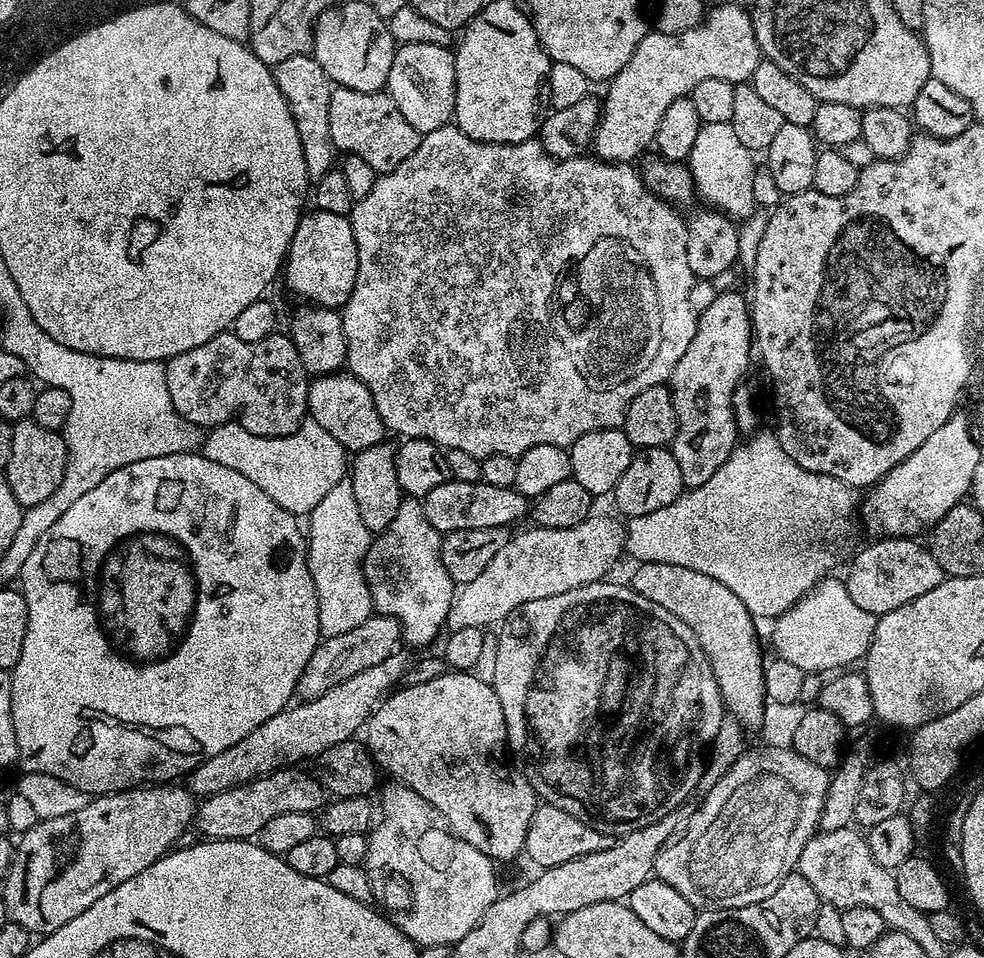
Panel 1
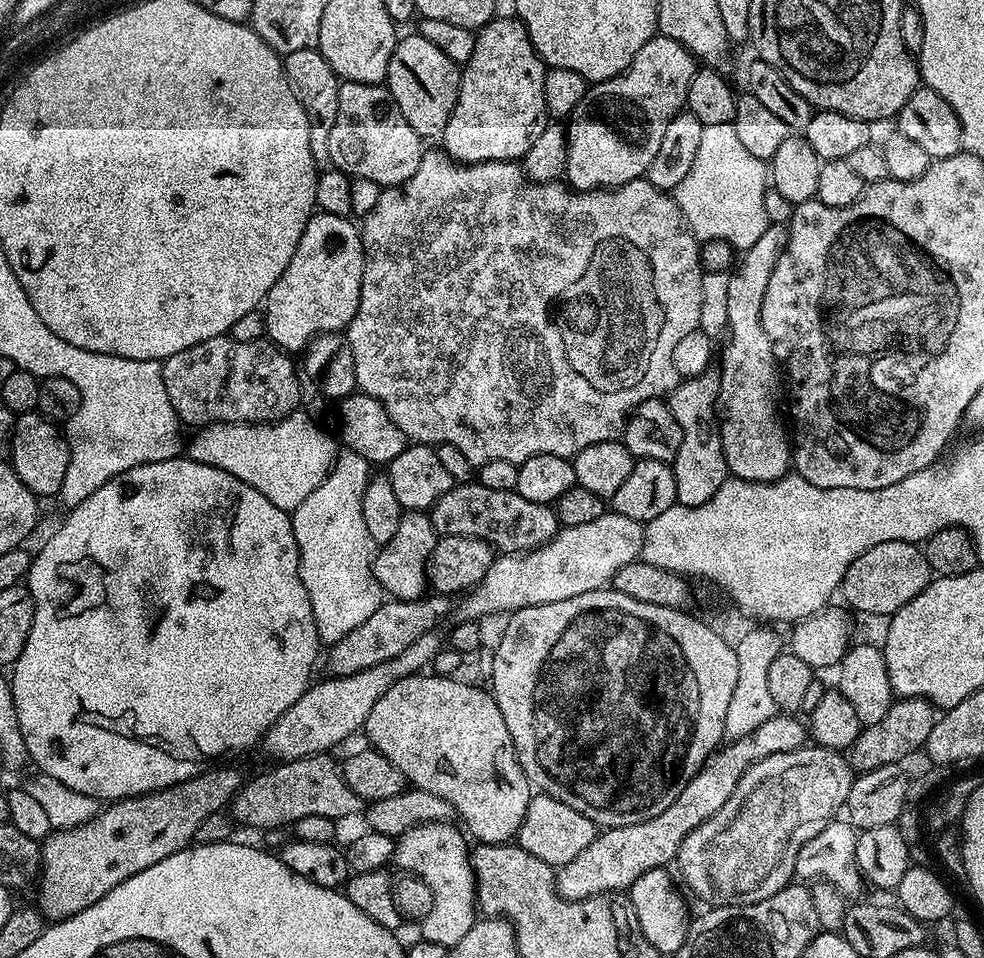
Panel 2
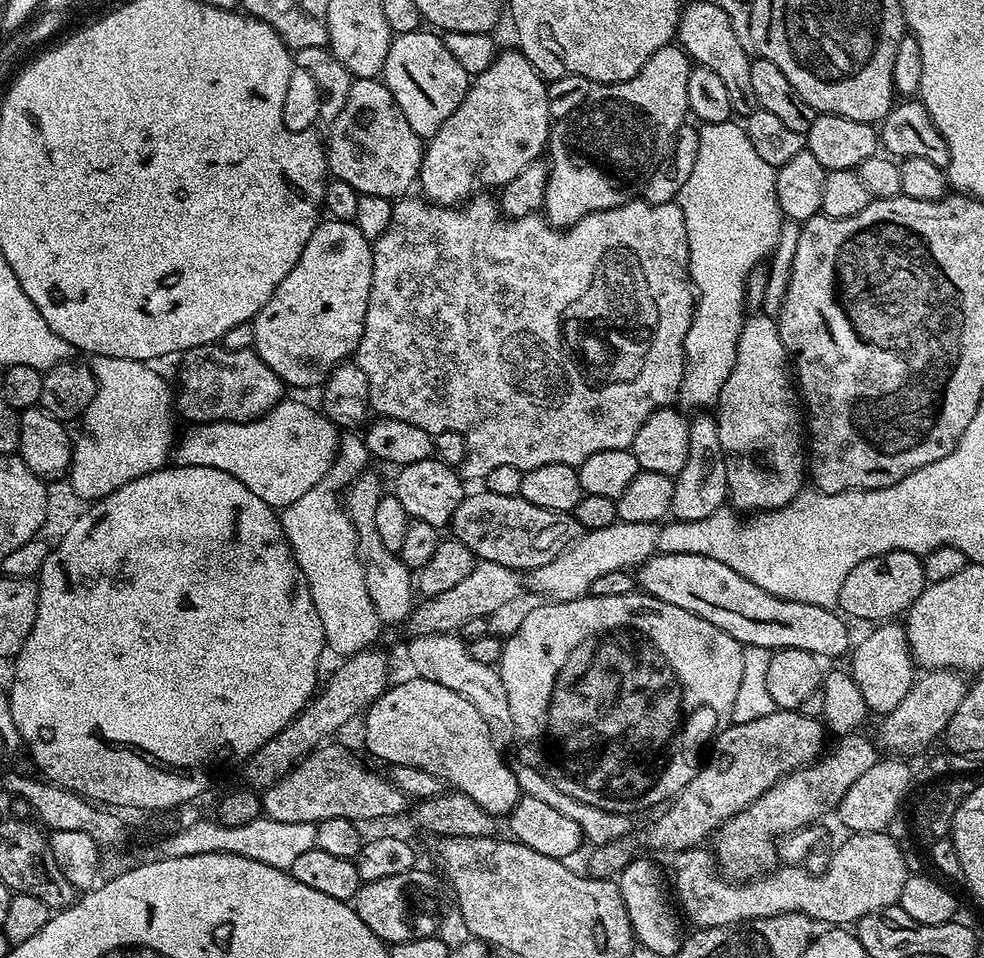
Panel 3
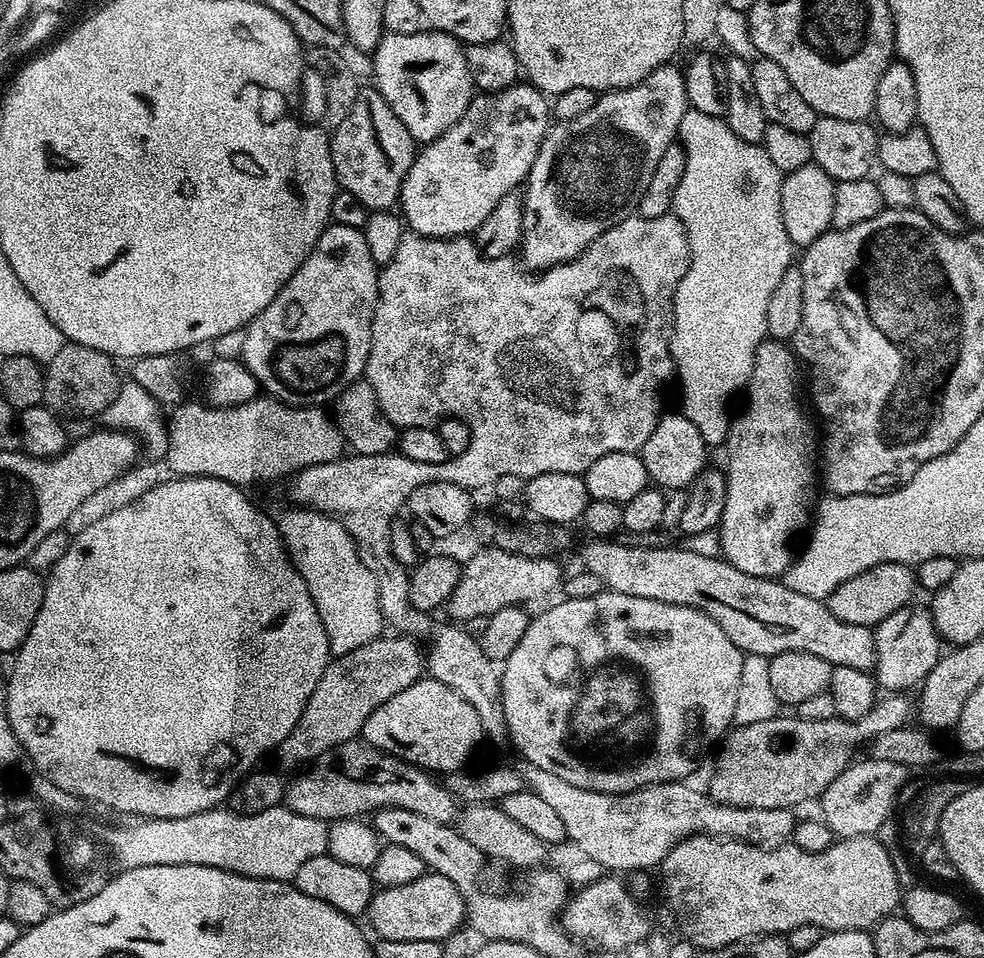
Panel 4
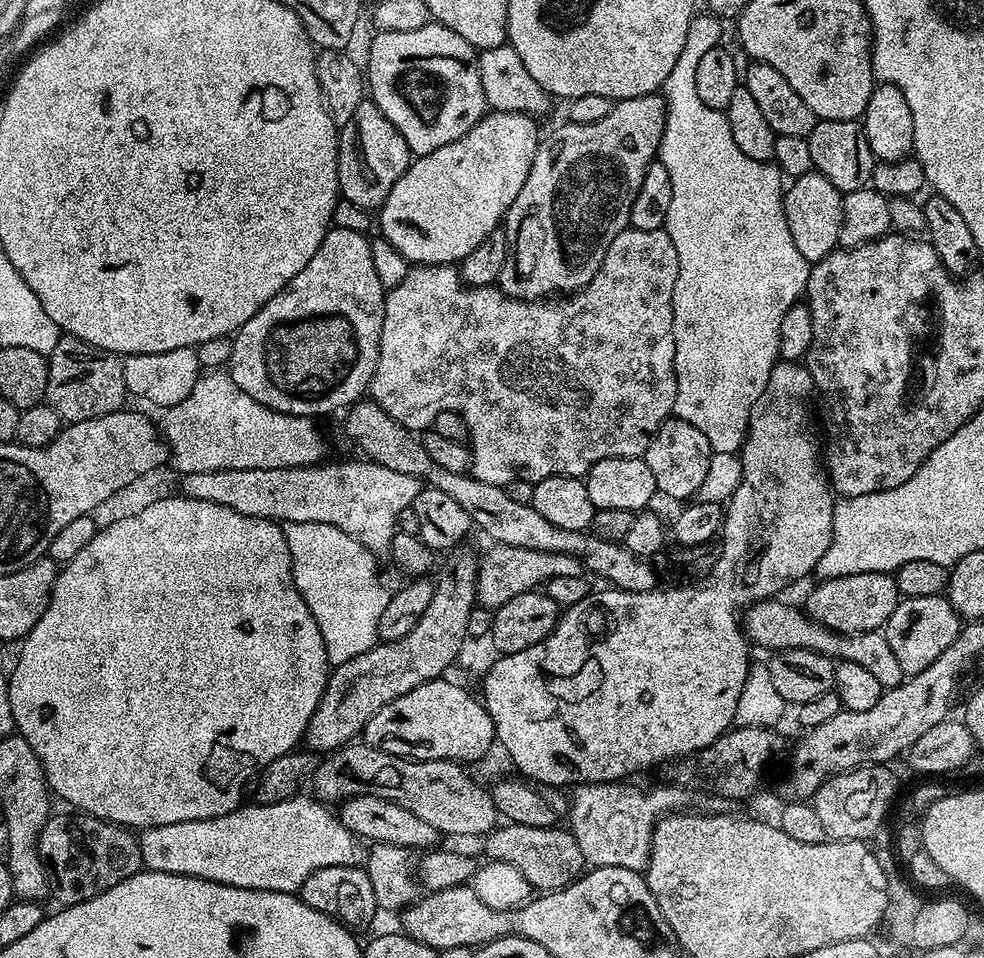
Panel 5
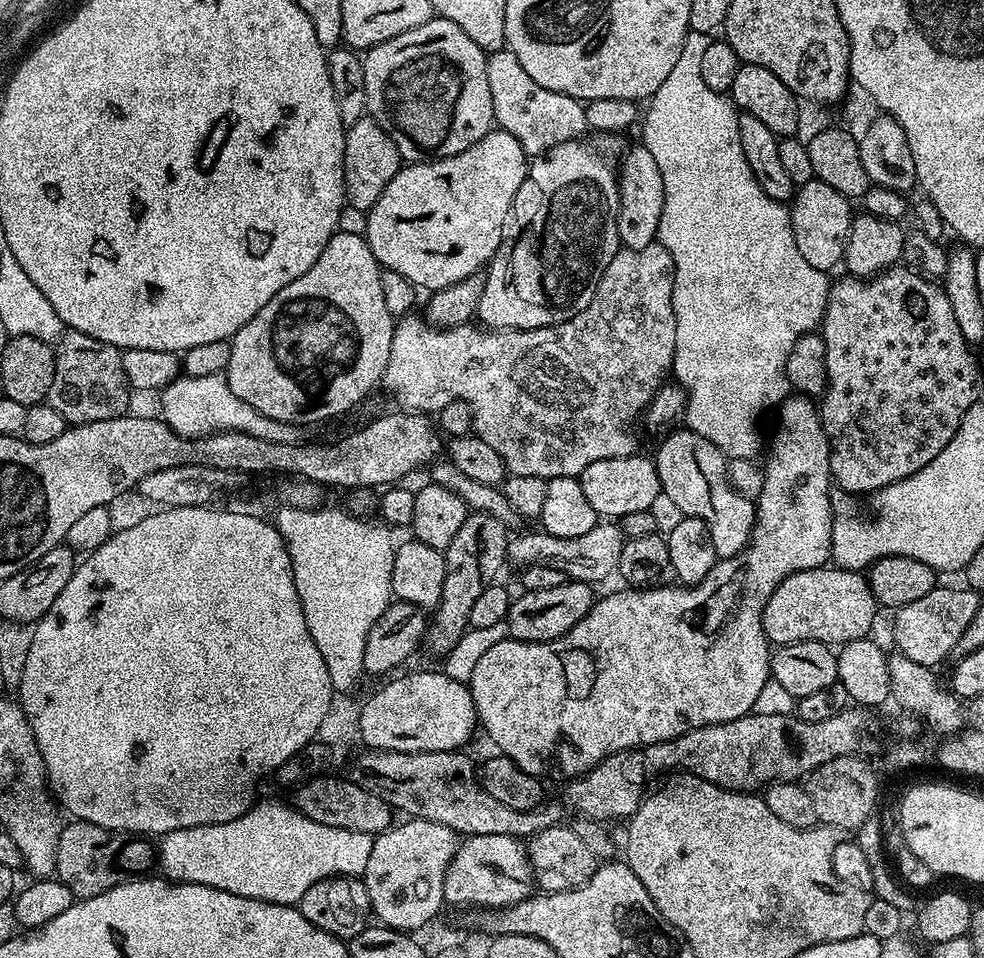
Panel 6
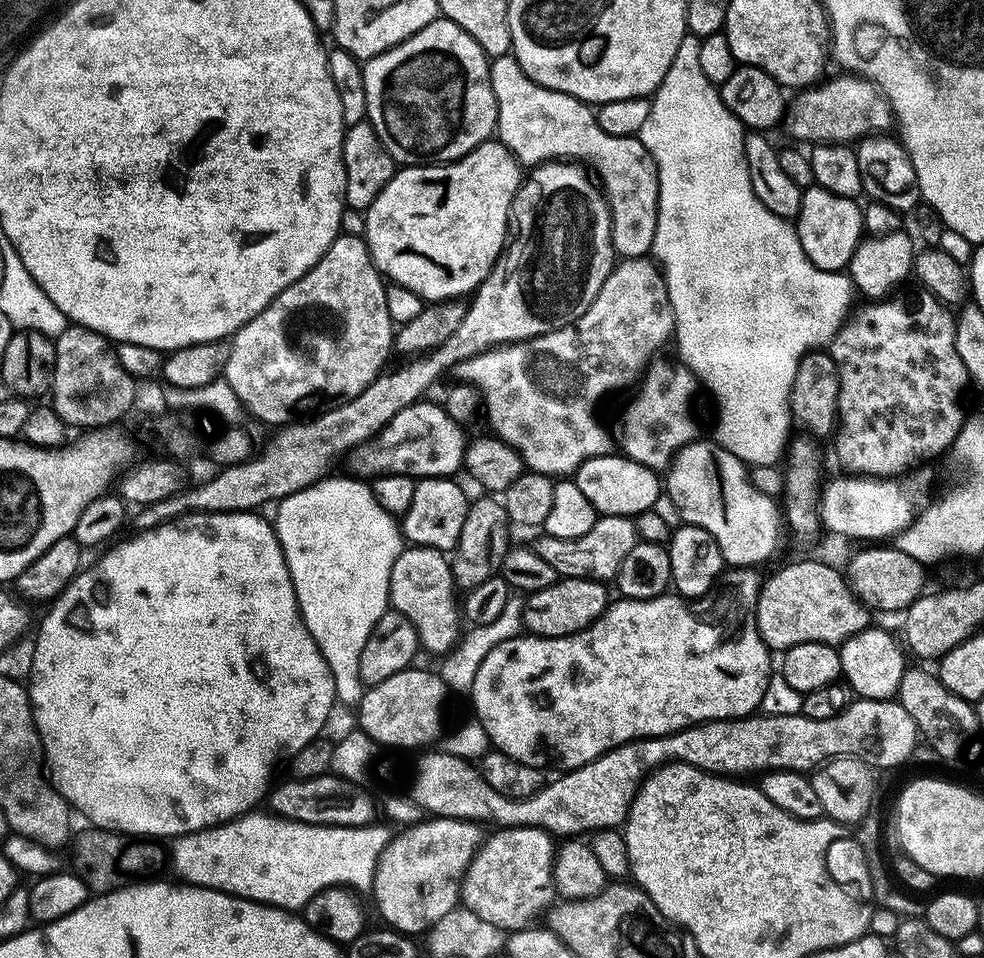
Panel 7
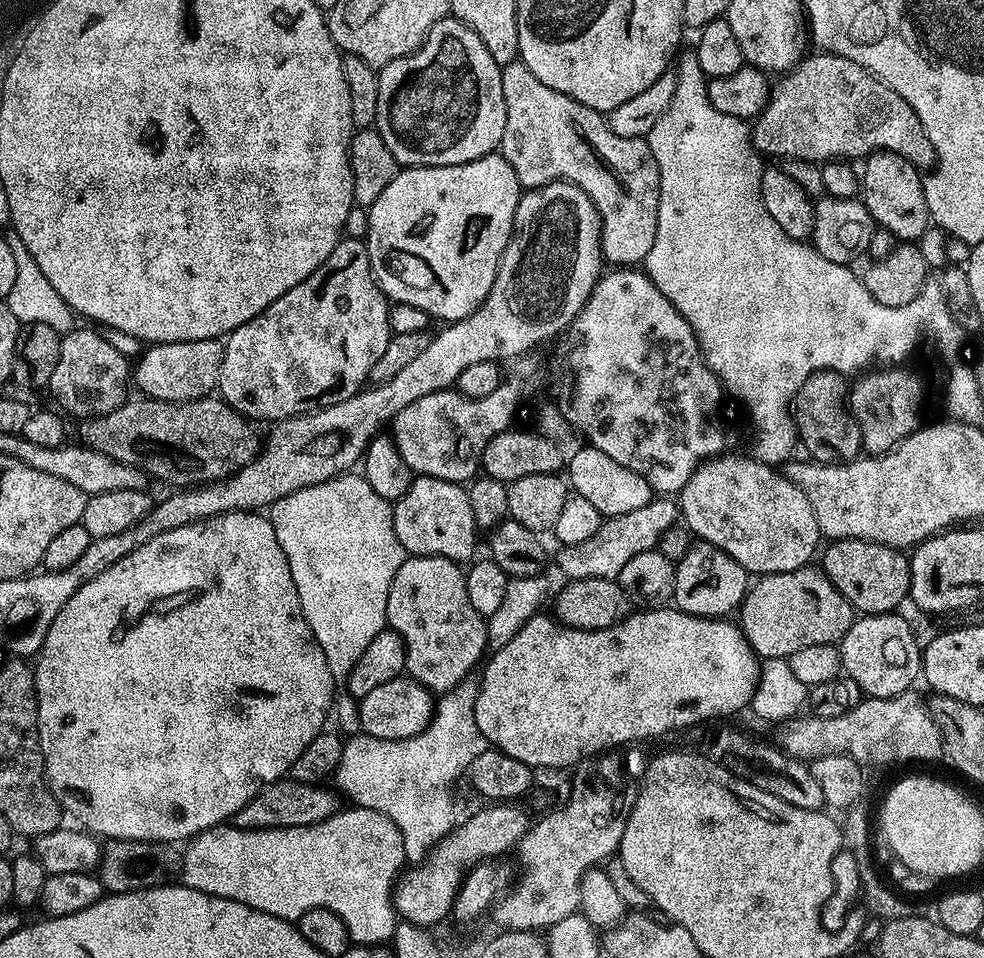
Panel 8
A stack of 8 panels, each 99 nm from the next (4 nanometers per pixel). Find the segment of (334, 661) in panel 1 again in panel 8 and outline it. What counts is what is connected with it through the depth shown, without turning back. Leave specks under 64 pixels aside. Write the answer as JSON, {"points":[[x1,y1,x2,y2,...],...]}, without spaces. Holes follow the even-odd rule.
{"points":[[653,498,646,506,641,506,638,510,630,510,630,514,609,516,601,523,598,534,594,534,594,538,586,538,586,542,569,544,559,549,560,572,568,580,586,578,616,580,622,566,626,566,626,562,634,558,634,554,653,551,662,536,677,524,678,504,672,498]]}

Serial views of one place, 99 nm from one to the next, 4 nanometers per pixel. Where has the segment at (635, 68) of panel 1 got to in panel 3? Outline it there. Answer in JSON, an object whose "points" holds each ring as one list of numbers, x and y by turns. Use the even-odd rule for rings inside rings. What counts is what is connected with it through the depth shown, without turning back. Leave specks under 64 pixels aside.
{"points":[[675,43,668,44,650,54,646,64,634,78,617,84,595,85,581,108,553,123,546,149,548,185,542,209,543,215,553,228,566,229,578,222,587,212,610,210,641,195,641,185,651,176,671,146,674,134,689,115,686,82,692,67,683,48]]}

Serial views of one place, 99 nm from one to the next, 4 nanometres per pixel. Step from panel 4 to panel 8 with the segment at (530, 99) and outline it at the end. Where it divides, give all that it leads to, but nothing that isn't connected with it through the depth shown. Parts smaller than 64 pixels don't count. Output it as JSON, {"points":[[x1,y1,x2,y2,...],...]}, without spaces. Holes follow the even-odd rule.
{"points":[[502,154,483,156,465,164,426,168,408,166,378,194,368,209,368,257,372,275,389,301,418,306,440,322,465,320,490,294,508,240,522,189,510,162]]}

